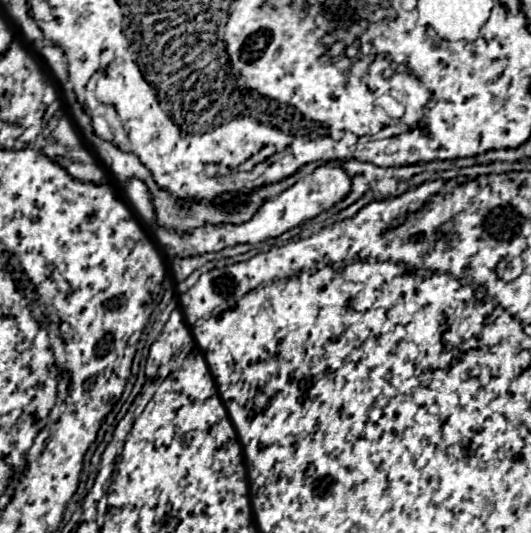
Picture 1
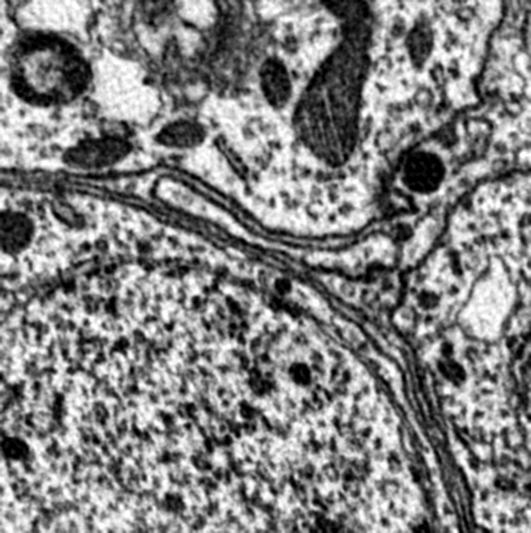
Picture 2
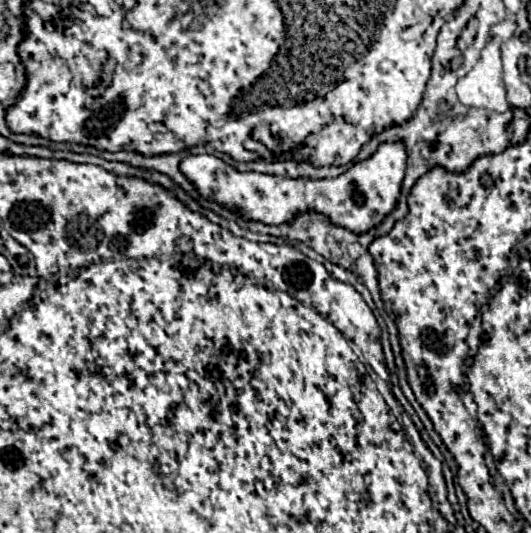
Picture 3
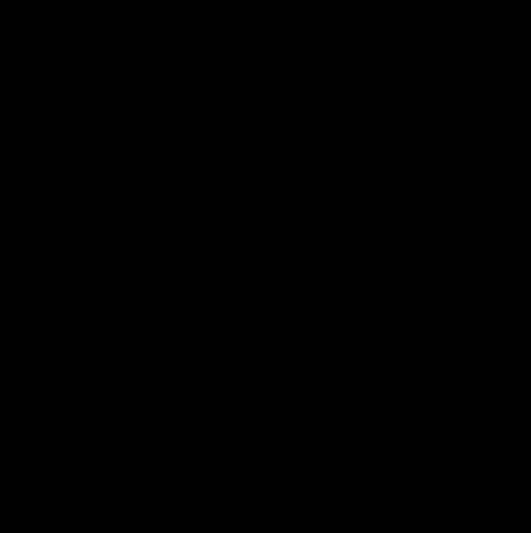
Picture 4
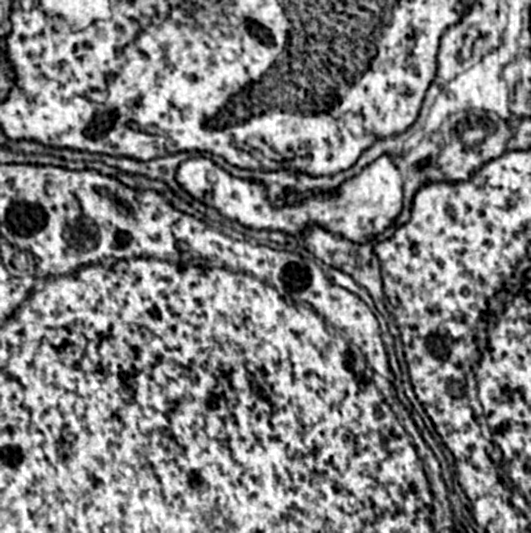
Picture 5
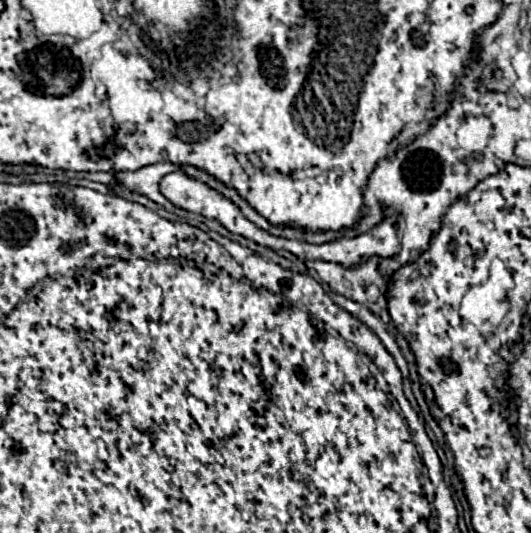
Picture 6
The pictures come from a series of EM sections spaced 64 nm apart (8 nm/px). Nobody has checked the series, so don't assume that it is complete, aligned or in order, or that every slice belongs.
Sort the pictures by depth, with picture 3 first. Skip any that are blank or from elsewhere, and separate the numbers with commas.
3, 5, 1, 6, 2

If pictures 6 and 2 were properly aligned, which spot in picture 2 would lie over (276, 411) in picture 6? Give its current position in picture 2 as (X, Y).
(276, 411)

